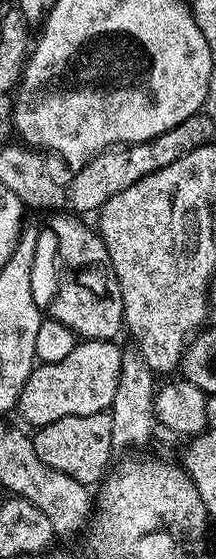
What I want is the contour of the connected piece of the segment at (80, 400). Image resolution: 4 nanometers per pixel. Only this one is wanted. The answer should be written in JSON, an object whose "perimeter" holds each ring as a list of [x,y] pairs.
{"perimeter":[[[83,340],[76,343],[65,358],[36,365],[17,395],[20,416],[31,428],[38,428],[67,415],[95,415],[108,411],[121,388],[119,380],[125,364],[115,344],[111,340]]]}

